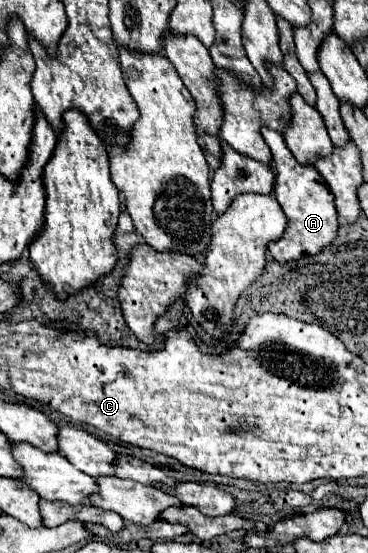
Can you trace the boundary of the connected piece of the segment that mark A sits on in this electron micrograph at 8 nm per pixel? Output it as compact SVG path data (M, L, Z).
M263 128L261 134L263 134L267 146L271 148L273 164L275 164L275 172L277 172L275 198L287 216L287 230L281 236L281 240L269 244L269 252L281 264L299 260L305 254L319 254L321 250L325 250L327 246L333 244L333 240L337 236L337 228L339 228L331 190L327 188L327 184L323 184L323 176L319 176L319 172L315 168L303 168L291 156L291 150L287 148L287 144L279 132Z

